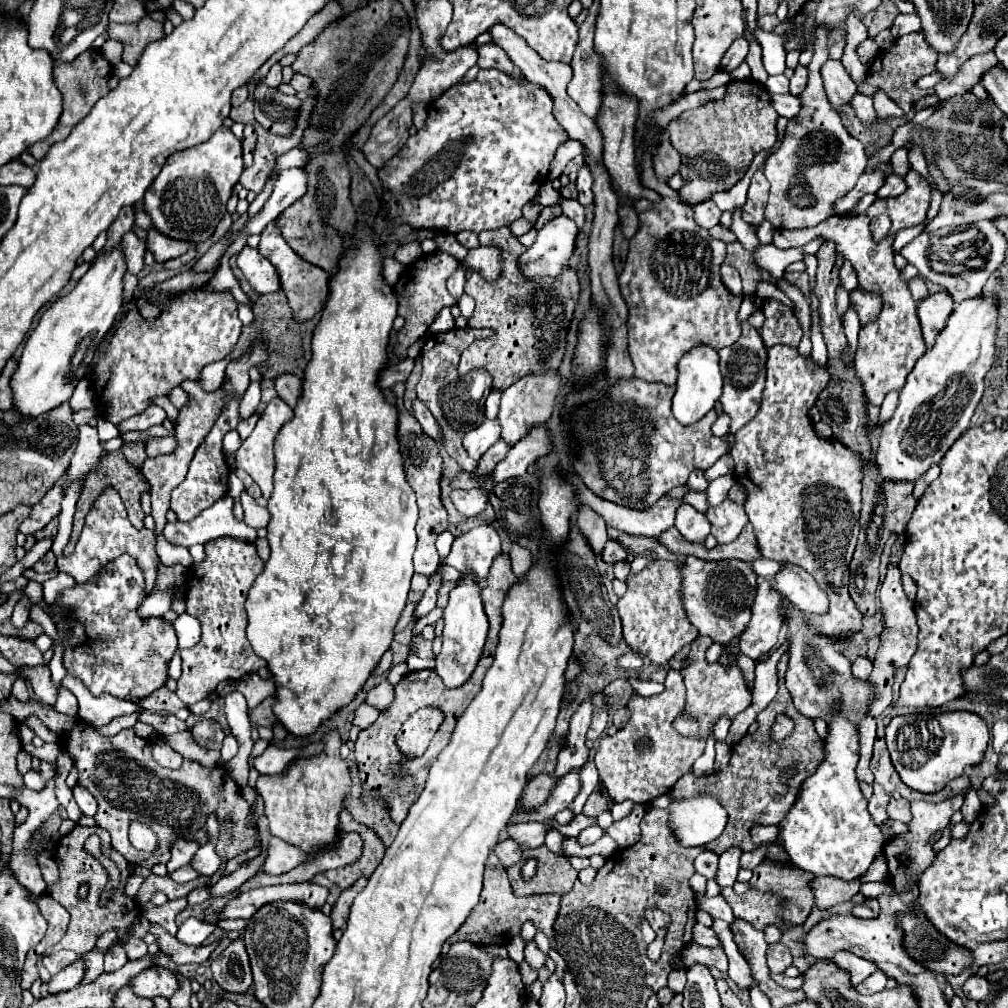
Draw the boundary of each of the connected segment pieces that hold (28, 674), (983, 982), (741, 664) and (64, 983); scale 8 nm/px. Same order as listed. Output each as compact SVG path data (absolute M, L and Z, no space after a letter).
M36 666L36 668L20 668L20 674L26 678L26 680L30 680L30 684L34 684L34 692L38 690L40 692L40 696L44 696L44 700L50 704L50 706L54 706L56 704L56 692L58 692L58 688L56 688L56 684L52 682L52 678L50 678L50 670L48 670L48 666Z
M970 976L964 982L962 990L964 990L964 996L966 998L972 998L976 1002L982 1002L988 996L988 992L992 990L992 982L988 982L986 978L980 978L980 976Z
M738 654L738 660L736 660L738 668L742 670L742 676L746 676L746 686L748 690L752 692L752 684L754 684L754 668L756 668L756 662L746 658L744 654Z
M80 958L68 968L60 970L56 976L52 976L52 980L48 982L48 994L58 994L74 988L82 980L82 976L84 976L84 962Z

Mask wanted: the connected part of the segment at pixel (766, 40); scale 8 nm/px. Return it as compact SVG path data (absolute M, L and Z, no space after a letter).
M788 22L780 24L776 32L756 28L756 39L762 48L762 64L768 74L782 74L786 68L786 34L790 34Z

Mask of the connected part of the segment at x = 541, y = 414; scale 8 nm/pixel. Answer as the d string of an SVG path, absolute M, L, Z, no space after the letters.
M546 372L542 376L540 374L530 374L524 376L522 380L518 380L514 386L510 386L504 394L502 394L502 402L500 402L500 412L498 412L498 420L502 426L500 438L504 442L510 442L510 446L514 446L518 440L522 440L530 428L544 424L556 406L556 400L560 387L560 376L557 372Z

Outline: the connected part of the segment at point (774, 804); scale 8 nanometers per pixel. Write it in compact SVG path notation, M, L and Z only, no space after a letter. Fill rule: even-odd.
M780 658L778 662L778 694L776 698L758 714L756 722L756 730L748 736L744 736L736 746L734 746L734 754L726 766L726 770L714 772L710 776L694 776L694 774L686 774L676 782L676 788L670 790L670 796L682 798L682 796L694 796L700 792L710 792L714 794L720 804L728 810L728 821L726 830L722 832L722 836L714 842L710 842L710 846L704 846L702 850L712 850L718 856L728 850L728 848L740 848L742 852L752 852L756 848L760 848L758 844L752 842L750 838L750 828L756 824L778 824L784 814L790 810L790 806L796 800L798 794L798 786L814 772L814 768L822 762L824 758L824 750L822 750L822 738L816 734L814 724L810 718L802 716L794 704L792 698L784 686L784 672L786 672L786 662L784 658ZM778 714L788 714L794 720L794 732L790 736L786 736L784 740L772 740L770 738L770 728L776 722ZM794 766L794 778L784 784L780 780L782 772L786 768Z

